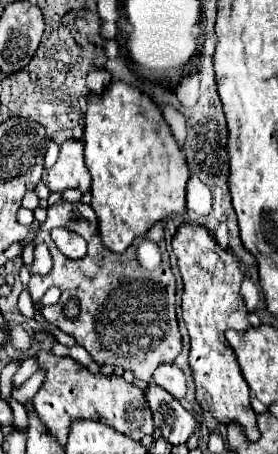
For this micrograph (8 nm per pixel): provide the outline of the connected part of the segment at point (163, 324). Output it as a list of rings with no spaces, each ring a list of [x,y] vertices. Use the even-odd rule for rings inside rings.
[[[61,199],[59,203],[55,203],[53,207],[49,207],[49,211],[47,211],[47,221],[43,223],[43,233],[45,233],[45,235],[49,235],[49,231],[51,231],[53,227],[63,227],[63,229],[67,229],[67,231],[73,231],[73,233],[77,233],[77,235],[81,235],[83,239],[87,239],[87,245],[89,245],[89,251],[87,251],[87,255],[85,255],[83,259],[77,259],[77,261],[73,261],[73,259],[69,259],[69,257],[65,257],[65,255],[63,255],[63,253],[61,253],[61,251],[57,249],[57,245],[55,245],[55,243],[49,243],[49,253],[51,253],[51,257],[53,257],[53,269],[51,269],[51,271],[49,271],[47,275],[31,275],[31,281],[29,281],[29,285],[27,285],[27,289],[29,289],[29,293],[31,293],[31,297],[33,297],[33,301],[35,301],[35,303],[39,303],[39,301],[43,299],[43,295],[45,295],[45,293],[47,293],[47,291],[49,291],[51,287],[57,287],[57,289],[61,291],[61,297],[59,297],[59,301],[57,301],[55,305],[49,305],[49,307],[43,307],[43,315],[45,315],[45,319],[47,319],[47,321],[55,321],[55,323],[57,323],[57,321],[63,321],[63,315],[61,315],[61,309],[63,309],[63,305],[65,305],[65,301],[67,301],[69,297],[77,297],[77,299],[79,299],[79,303],[81,303],[81,313],[79,313],[79,317],[77,317],[77,321],[75,321],[75,327],[59,327],[59,329],[61,329],[63,333],[67,333],[67,335],[71,335],[71,337],[73,337],[73,339],[77,341],[77,345],[81,345],[81,347],[85,347],[85,349],[89,351],[89,355],[91,355],[91,357],[95,359],[95,363],[99,363],[99,365],[103,365],[103,363],[109,363],[109,365],[113,365],[113,367],[123,367],[123,369],[129,369],[129,371],[133,371],[133,373],[135,373],[135,379],[143,379],[143,381],[151,381],[151,375],[153,375],[153,371],[155,371],[155,369],[157,369],[159,365],[163,365],[163,363],[171,363],[171,361],[175,361],[175,357],[177,357],[177,355],[181,353],[181,333],[179,333],[179,327],[177,327],[177,317],[175,317],[175,277],[173,277],[173,273],[171,273],[171,267],[169,267],[169,259],[163,259],[163,263],[161,263],[161,267],[159,267],[159,269],[155,269],[155,271],[145,271],[145,269],[143,269],[143,267],[141,267],[141,265],[137,263],[137,257],[135,257],[135,251],[137,251],[137,249],[135,249],[135,245],[131,245],[131,247],[129,247],[129,249],[127,249],[125,253],[121,253],[121,255],[119,255],[119,253],[113,253],[113,251],[109,251],[109,249],[105,249],[105,245],[103,245],[103,241],[101,241],[101,235],[99,235],[99,229],[95,227],[95,219],[93,219],[91,215],[87,215],[87,217],[85,217],[85,211],[83,211],[83,209],[87,209],[87,205],[85,205],[85,203],[81,203],[81,201],[79,201],[79,203],[69,203],[69,201],[63,201],[63,199]],[[81,211],[83,211],[83,219],[79,219],[79,221],[71,221],[71,217],[69,217],[69,215],[73,215],[73,213],[77,213],[77,215],[79,215]]]

